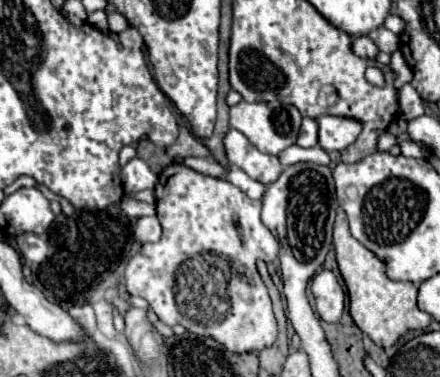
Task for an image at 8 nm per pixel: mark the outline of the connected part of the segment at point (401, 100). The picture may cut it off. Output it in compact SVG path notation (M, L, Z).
M404 84L398 92L398 104L400 104L400 118L412 120L424 114L424 104L418 92L412 88L412 84Z

